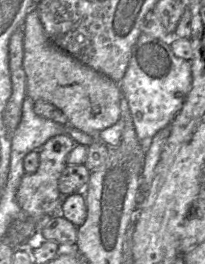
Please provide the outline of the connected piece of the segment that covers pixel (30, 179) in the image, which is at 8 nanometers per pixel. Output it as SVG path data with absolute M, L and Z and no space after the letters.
M57 135L50 138L39 149L39 166L35 173L24 174L17 190L16 199L21 210L37 222L38 236L45 220L61 215L64 197L58 188L59 178L67 164L67 156L73 150L75 141L68 135Z

